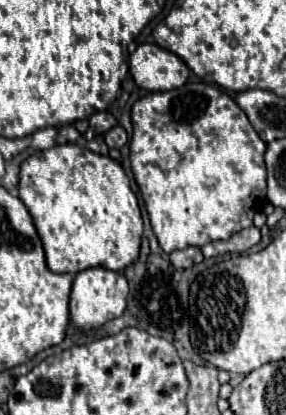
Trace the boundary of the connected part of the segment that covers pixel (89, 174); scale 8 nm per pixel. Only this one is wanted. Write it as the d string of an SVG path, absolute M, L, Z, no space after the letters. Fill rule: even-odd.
M59 144L49 150L35 152L23 162L23 168L19 172L19 198L27 206L35 228L43 240L45 258L51 272L77 274L91 266L123 270L127 264L137 260L143 234L143 220L137 196L129 186L129 178L123 166L113 158L91 152L77 144Z

